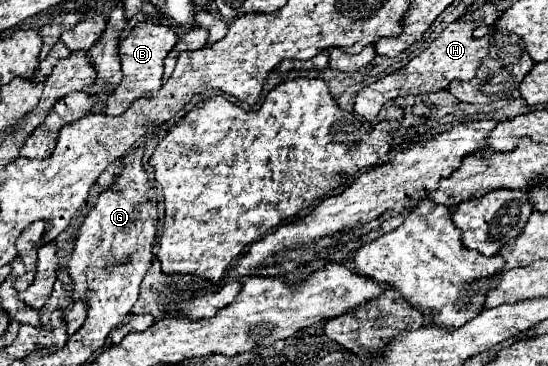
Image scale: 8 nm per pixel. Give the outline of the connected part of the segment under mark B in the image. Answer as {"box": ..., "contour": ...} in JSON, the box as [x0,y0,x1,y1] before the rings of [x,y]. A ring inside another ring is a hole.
{"box":[107,22,179,116],"contour":[[[139,22],[125,40],[121,40],[119,56],[121,56],[121,70],[123,80],[117,86],[117,90],[107,98],[107,114],[119,116],[129,106],[131,100],[137,98],[151,98],[161,88],[161,76],[163,76],[163,60],[173,50],[173,46],[179,42],[179,36],[175,28],[167,28],[153,22]]]}

